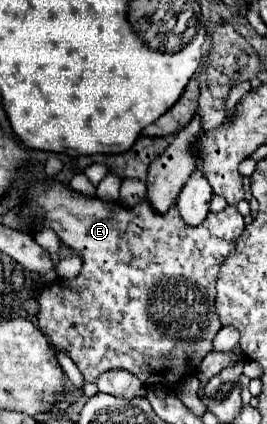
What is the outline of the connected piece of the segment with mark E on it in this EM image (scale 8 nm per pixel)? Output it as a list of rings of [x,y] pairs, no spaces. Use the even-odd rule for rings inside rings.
[[[48,180],[46,184],[36,184],[30,190],[28,206],[24,208],[22,218],[38,222],[36,230],[50,226],[58,238],[84,260],[76,278],[56,280],[50,286],[44,284],[38,298],[38,328],[50,338],[50,344],[56,350],[62,350],[72,358],[86,382],[96,382],[98,376],[108,370],[128,370],[136,374],[144,386],[164,384],[172,388],[180,378],[198,372],[204,356],[214,350],[212,340],[222,328],[214,308],[216,276],[236,238],[244,232],[244,220],[236,206],[226,206],[218,214],[210,212],[200,226],[192,228],[180,220],[176,206],[172,206],[168,214],[160,216],[146,200],[132,208],[124,208],[116,202],[110,204],[98,198],[82,196],[64,184]],[[184,342],[198,348],[198,352],[192,350],[190,356],[190,352],[184,350]]]

